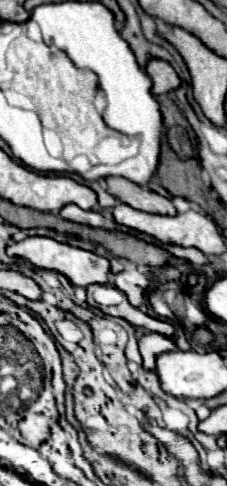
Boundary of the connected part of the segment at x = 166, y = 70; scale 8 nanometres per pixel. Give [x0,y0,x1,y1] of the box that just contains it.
[145,60,181,96]

